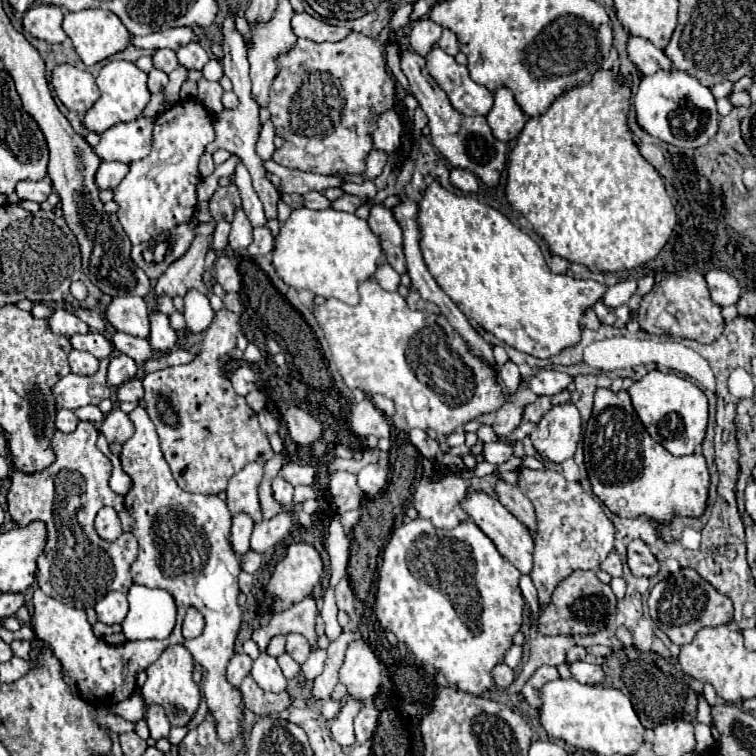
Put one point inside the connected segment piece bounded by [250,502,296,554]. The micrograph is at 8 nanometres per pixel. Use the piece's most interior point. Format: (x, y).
(267, 533)

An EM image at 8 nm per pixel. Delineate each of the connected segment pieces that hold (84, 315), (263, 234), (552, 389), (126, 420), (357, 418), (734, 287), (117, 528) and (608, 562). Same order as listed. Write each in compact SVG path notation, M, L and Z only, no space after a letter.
M70 308L80 320L84 320L90 330L96 330L96 332L104 332L106 328L106 320L96 312L96 310L84 310L84 308Z
M256 228L254 230L254 240L248 246L246 254L252 256L252 258L254 256L266 256L266 254L272 252L272 248L274 248L274 238L270 234L270 228Z
M540 370L532 380L530 380L530 390L538 396L554 396L566 388L570 388L572 384L572 376L568 376L566 372L558 372L558 370Z
M114 408L110 414L106 414L100 432L106 436L106 440L124 444L134 434L134 424L128 414L124 414L120 408Z
M362 400L362 402L352 406L350 426L358 436L370 436L370 434L374 434L376 438L388 438L390 436L388 420L370 400Z
M712 270L706 274L706 282L710 288L710 298L718 306L736 304L740 298L740 284L734 276L724 270Z
M102 508L96 516L96 532L102 540L114 542L120 534L122 534L122 526L120 526L120 518L116 514L114 508Z
M616 552L608 554L608 558L606 558L606 560L600 564L600 570L608 572L612 578L622 576L622 562L620 562L620 556L618 556Z

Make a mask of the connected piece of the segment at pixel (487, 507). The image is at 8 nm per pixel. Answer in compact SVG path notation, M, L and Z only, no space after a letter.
M468 492L466 500L464 500L464 512L476 522L476 526L480 526L480 530L496 544L496 548L500 550L500 554L510 560L522 574L530 574L532 570L532 548L534 548L534 538L530 536L530 532L524 528L524 524L520 524L498 500L494 500L492 496L484 496L484 492Z

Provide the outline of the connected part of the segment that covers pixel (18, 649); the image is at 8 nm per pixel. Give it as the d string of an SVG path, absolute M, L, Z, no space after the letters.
M14 640L10 646L12 646L12 650L14 650L14 656L18 656L18 658L28 660L30 654L32 654L32 644L26 642L26 640Z

